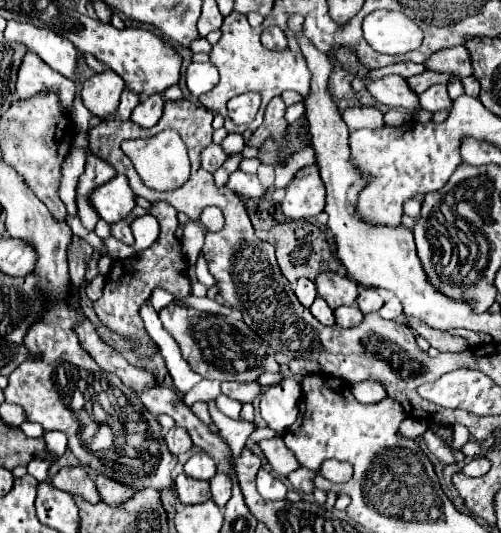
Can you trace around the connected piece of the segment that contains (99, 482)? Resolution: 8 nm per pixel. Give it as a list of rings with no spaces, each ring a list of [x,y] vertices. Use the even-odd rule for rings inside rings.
[[[102,473],[96,479],[96,487],[100,491],[102,501],[108,503],[108,505],[120,505],[122,501],[126,501],[134,493],[134,489],[130,489],[130,485],[114,481],[114,479],[110,479],[110,477],[102,475]]]

